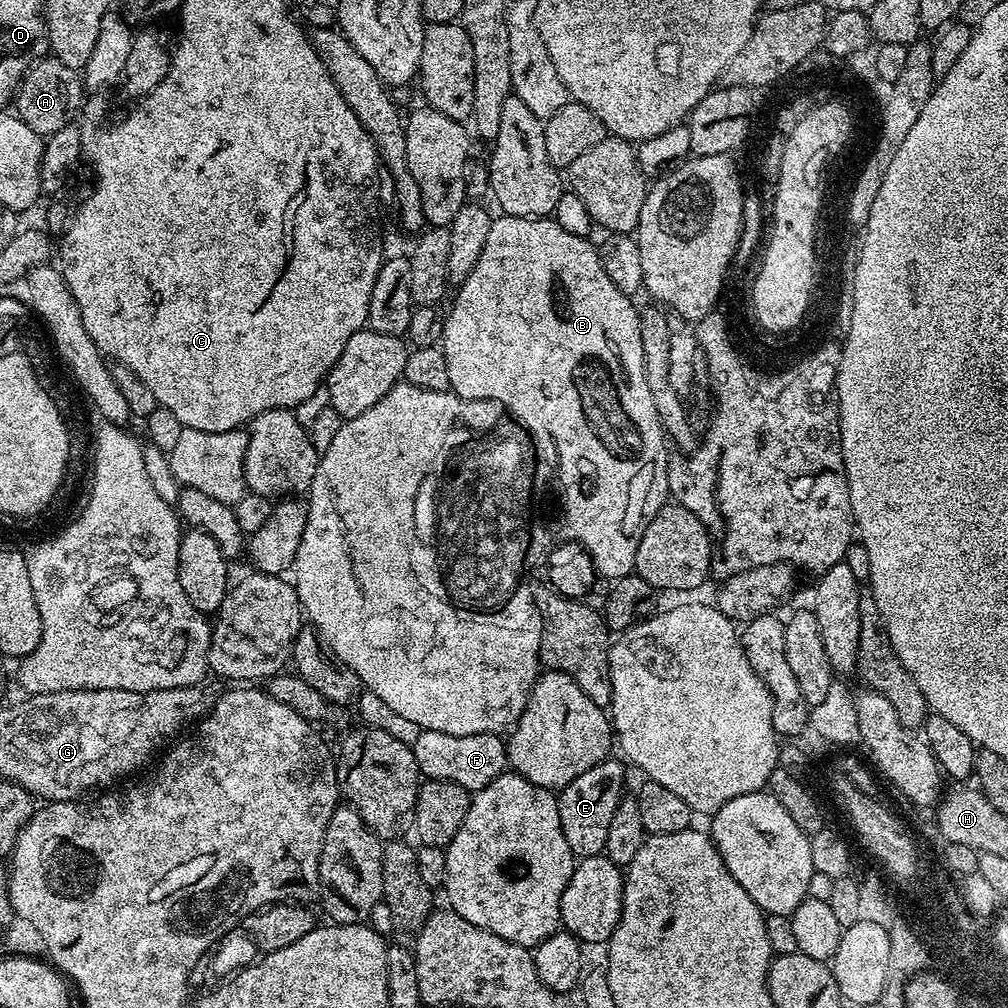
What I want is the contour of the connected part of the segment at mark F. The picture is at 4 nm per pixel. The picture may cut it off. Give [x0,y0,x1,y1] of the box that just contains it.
[412,730,509,794]

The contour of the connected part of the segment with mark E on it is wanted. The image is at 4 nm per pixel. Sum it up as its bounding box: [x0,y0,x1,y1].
[558,758,625,858]

